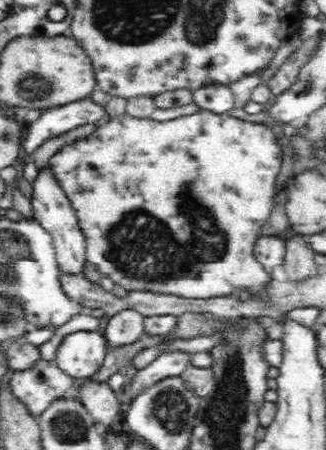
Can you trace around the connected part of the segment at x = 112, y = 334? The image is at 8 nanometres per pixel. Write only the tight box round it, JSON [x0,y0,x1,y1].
[104,309,145,348]

